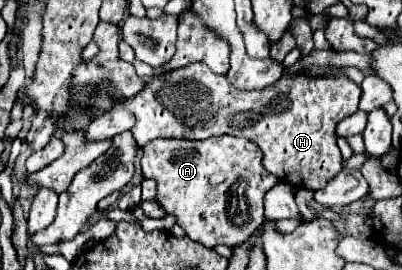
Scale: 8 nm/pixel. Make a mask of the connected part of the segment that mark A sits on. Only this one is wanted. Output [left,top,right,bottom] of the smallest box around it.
[142,136,278,248]

